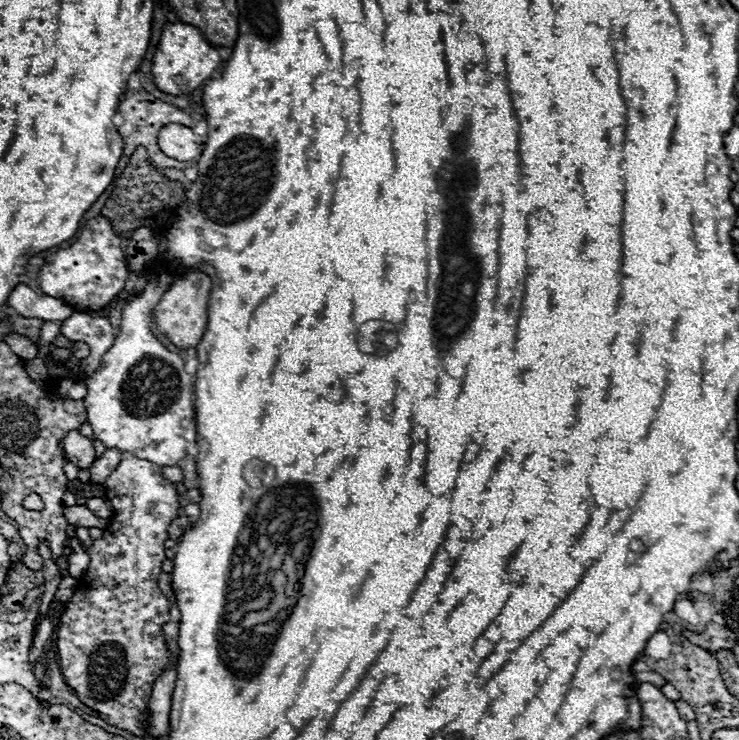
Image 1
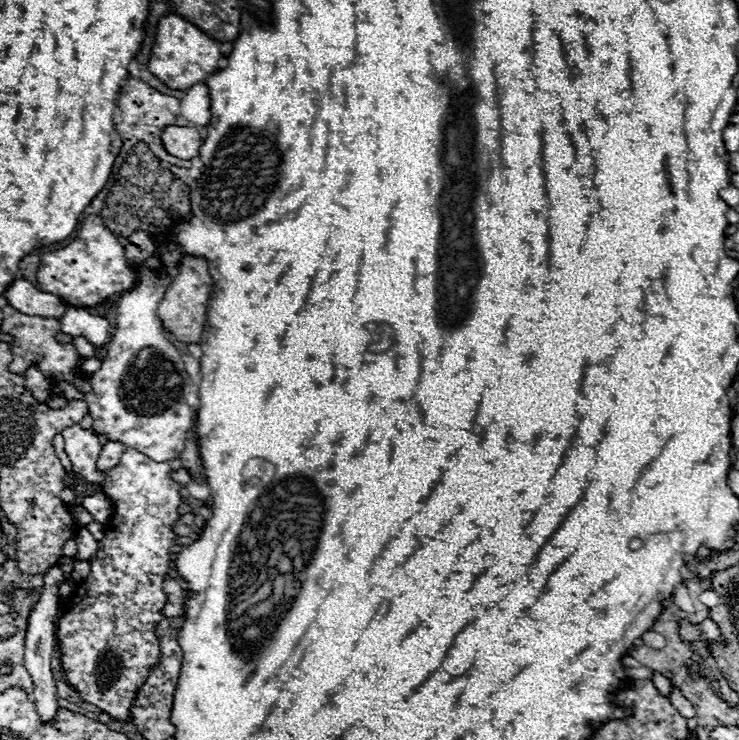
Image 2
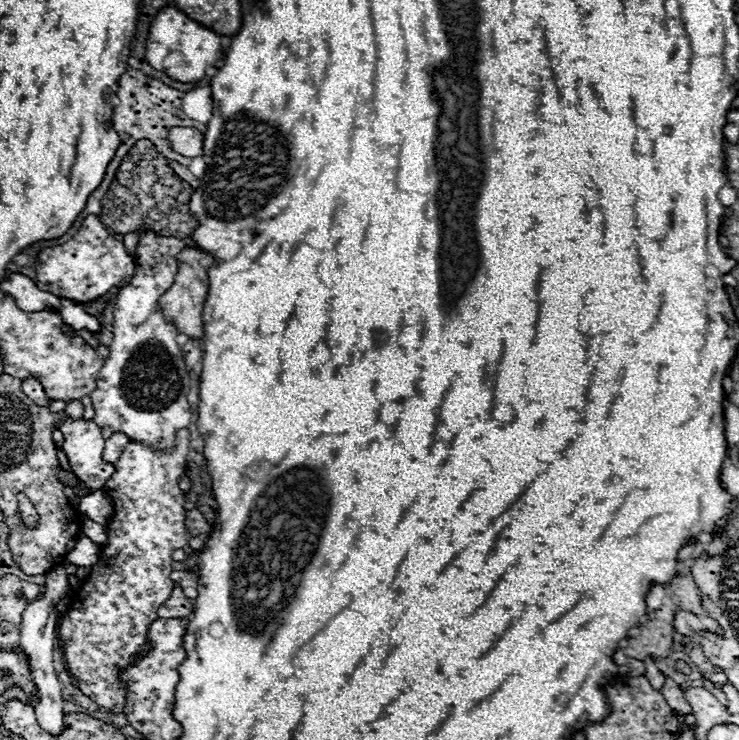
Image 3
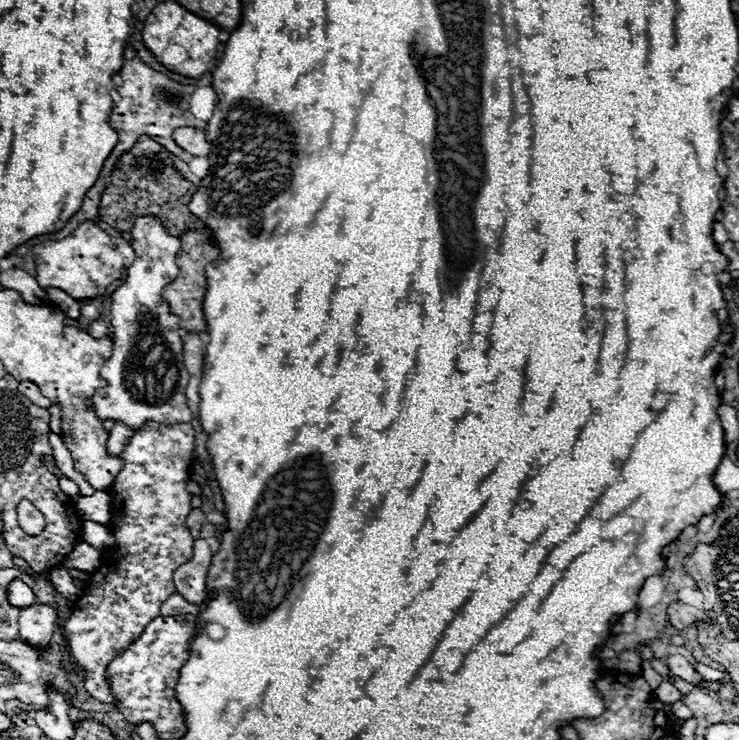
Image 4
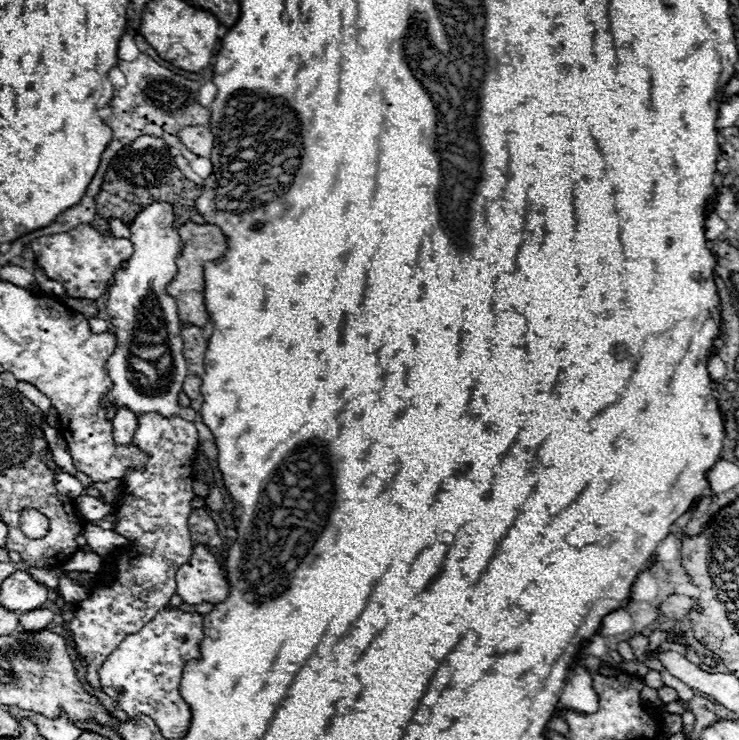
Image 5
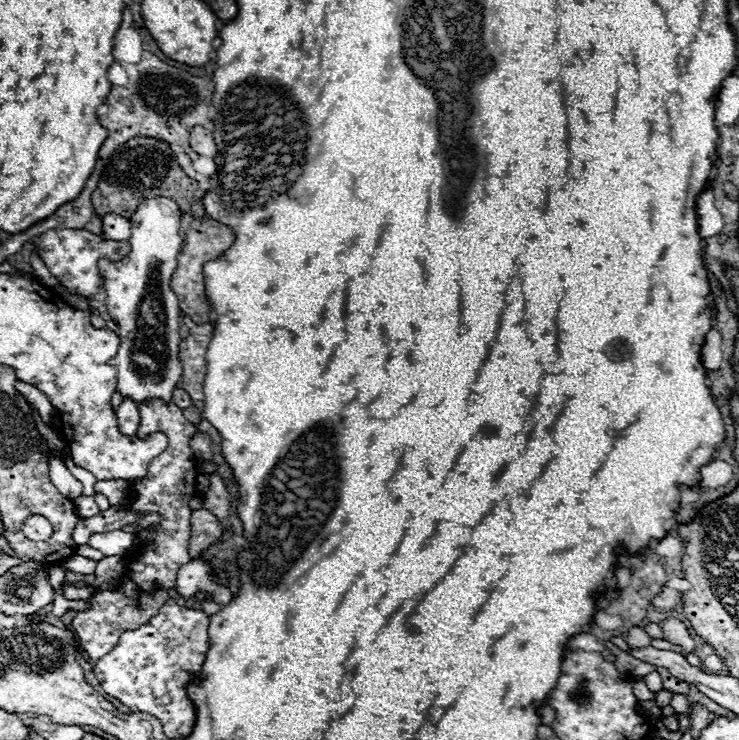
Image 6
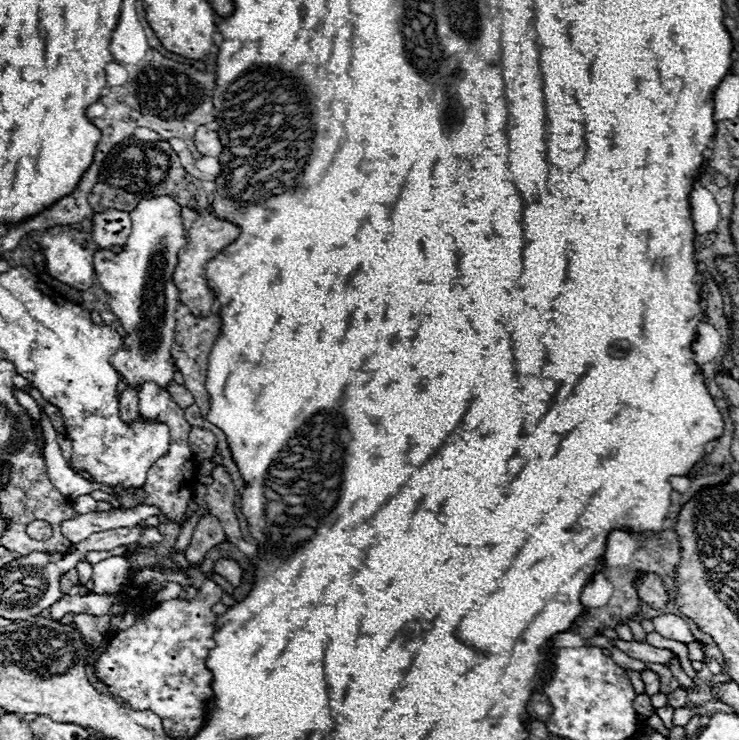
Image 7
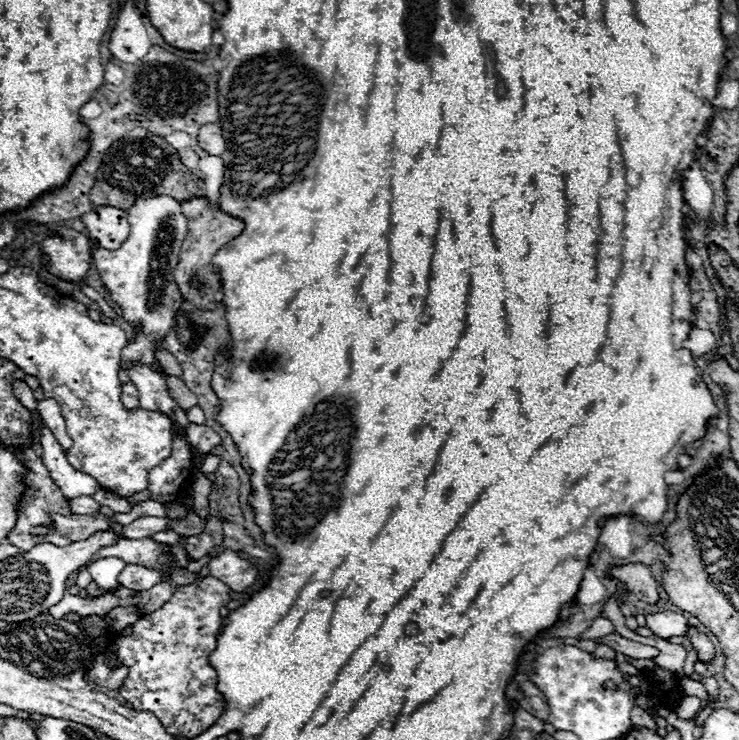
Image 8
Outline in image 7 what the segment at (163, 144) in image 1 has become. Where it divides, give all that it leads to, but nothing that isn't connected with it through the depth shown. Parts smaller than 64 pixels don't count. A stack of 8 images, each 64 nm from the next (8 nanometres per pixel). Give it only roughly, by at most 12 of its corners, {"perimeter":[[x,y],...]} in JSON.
{"perimeter":[[196,128],[194,144],[204,156],[220,156],[216,130]]}

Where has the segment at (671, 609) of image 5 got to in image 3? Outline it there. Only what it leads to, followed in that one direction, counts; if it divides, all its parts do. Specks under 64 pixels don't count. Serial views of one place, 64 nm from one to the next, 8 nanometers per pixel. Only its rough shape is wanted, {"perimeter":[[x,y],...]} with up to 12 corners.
{"perimeter":[[676,610],[674,628],[680,634],[718,632],[710,616]]}

